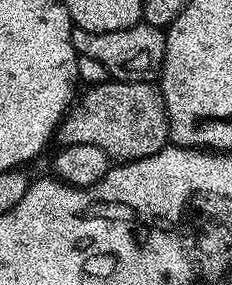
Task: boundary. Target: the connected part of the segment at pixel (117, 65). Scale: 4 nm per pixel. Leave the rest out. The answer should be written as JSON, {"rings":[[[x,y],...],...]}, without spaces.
{"rings":[[[143,22],[126,30],[91,32],[73,27],[72,45],[77,56],[85,56],[106,66],[109,77],[122,82],[142,82],[150,84],[159,81],[166,58],[166,32]]]}

